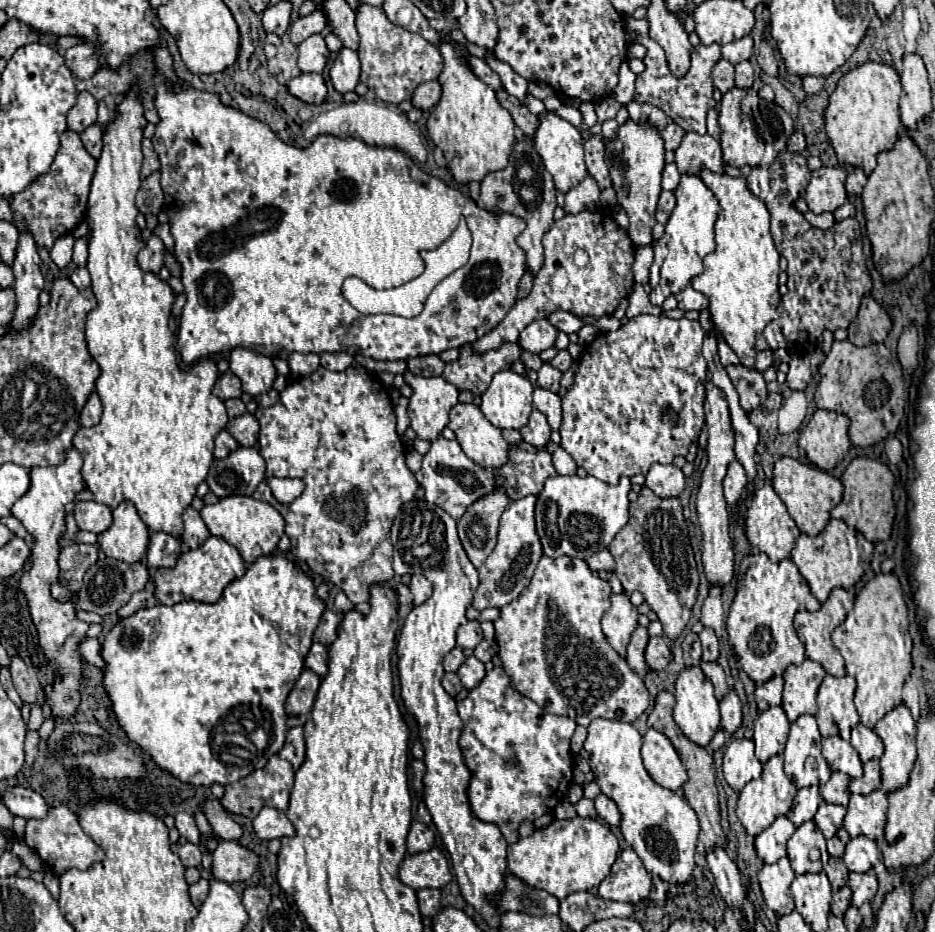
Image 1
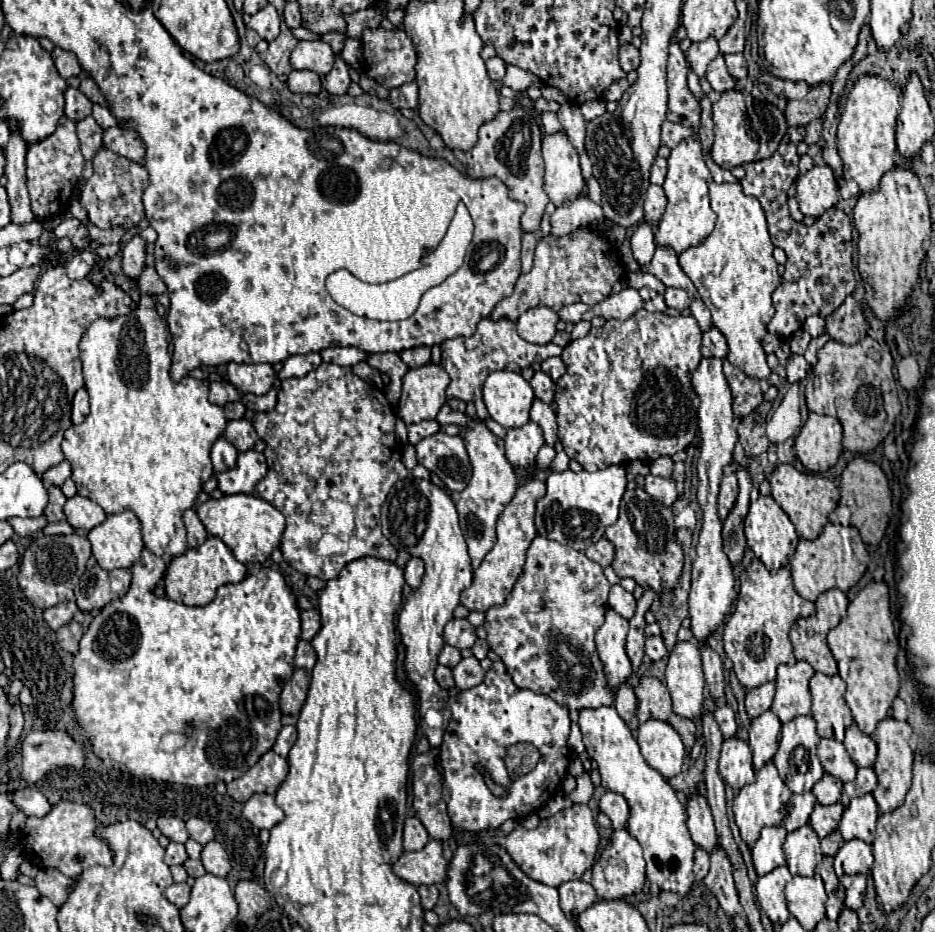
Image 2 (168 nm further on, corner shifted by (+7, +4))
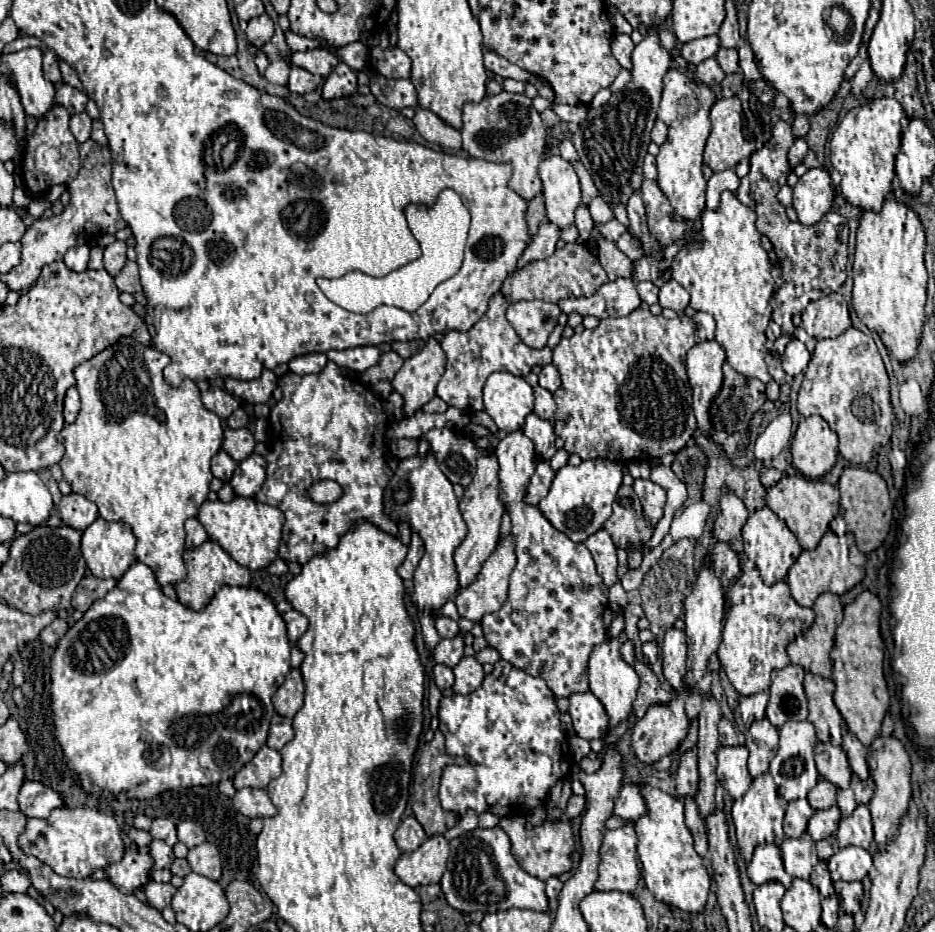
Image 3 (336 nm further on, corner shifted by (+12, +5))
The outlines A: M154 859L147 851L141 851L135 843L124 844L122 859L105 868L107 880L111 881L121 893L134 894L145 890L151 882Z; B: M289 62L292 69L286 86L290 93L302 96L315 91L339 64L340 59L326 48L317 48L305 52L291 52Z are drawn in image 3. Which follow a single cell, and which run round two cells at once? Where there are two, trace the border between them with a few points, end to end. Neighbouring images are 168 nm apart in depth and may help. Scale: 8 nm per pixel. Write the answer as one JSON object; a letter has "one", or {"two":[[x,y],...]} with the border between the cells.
{"A":"one","B":{"two":[[292,66],[300,66],[322,79]]}}

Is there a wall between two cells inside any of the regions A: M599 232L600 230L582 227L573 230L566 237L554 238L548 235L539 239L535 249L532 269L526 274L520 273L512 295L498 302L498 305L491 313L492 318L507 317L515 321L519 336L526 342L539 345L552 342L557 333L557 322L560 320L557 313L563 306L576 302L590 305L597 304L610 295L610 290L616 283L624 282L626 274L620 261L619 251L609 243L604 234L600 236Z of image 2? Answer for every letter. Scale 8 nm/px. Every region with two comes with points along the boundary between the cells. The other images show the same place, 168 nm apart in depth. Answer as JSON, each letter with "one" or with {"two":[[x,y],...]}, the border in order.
{"A":{"two":[[557,312],[547,305],[536,305],[526,309],[514,320]]}}

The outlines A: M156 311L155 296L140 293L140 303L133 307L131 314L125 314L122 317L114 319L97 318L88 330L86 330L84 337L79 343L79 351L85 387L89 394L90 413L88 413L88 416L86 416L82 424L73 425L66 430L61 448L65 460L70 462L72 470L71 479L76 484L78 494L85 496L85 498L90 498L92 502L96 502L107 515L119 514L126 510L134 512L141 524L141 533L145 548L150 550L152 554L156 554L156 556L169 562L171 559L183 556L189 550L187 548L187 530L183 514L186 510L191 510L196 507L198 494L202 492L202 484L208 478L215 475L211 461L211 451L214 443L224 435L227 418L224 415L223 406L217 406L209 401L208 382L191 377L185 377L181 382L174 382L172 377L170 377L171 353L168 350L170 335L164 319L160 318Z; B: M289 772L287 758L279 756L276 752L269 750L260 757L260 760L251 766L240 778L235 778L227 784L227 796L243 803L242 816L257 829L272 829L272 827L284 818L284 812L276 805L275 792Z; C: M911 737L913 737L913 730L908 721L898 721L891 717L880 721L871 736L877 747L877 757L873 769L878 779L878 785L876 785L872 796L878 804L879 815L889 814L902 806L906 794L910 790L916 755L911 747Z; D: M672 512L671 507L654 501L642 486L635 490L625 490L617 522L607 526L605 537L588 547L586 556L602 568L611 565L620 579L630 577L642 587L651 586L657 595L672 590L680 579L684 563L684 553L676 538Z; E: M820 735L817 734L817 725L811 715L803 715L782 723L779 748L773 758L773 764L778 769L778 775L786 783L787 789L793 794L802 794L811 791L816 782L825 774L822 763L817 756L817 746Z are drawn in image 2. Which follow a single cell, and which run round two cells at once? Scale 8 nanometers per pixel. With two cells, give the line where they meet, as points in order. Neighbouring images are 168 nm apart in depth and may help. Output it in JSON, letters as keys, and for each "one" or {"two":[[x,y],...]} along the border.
{"A":"one","B":{"two":[[274,795],[264,792],[252,793],[242,802]]},"C":"one","D":{"two":[[605,537],[613,543],[614,557],[612,564]]},"E":"one"}

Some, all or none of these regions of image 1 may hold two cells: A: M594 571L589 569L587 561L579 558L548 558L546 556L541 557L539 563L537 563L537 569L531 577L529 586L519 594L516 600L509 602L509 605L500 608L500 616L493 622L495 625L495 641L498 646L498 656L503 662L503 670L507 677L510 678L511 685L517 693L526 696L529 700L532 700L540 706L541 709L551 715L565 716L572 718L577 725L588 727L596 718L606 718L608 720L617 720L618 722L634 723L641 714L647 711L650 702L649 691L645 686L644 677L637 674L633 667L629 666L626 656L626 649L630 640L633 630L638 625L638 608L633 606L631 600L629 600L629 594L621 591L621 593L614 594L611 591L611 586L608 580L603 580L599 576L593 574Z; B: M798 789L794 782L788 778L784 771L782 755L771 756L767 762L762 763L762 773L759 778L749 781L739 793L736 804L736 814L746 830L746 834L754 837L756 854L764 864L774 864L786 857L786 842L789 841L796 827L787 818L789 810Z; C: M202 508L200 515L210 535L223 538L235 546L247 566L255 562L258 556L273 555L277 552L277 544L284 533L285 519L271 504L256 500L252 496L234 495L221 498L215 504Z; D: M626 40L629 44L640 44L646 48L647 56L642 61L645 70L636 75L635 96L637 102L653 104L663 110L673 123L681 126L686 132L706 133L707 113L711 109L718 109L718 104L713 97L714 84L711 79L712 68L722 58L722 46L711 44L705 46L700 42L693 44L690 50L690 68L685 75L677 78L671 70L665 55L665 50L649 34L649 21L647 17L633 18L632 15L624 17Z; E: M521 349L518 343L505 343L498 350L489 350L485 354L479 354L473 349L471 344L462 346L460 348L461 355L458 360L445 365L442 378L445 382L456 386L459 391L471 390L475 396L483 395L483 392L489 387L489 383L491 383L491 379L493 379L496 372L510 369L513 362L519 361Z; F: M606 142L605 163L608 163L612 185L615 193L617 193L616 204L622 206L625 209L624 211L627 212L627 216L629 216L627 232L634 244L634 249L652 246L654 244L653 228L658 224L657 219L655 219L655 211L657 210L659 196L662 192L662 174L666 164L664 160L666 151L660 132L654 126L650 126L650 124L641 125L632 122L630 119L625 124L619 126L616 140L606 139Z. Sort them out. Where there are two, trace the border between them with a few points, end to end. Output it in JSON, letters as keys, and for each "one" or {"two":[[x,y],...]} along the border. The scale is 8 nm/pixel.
{"A":{"two":[[612,593],[600,624],[610,645],[624,657]]},"B":{"two":[[785,815],[777,816],[754,837]]},"C":"one","D":"one","E":"one","F":"one"}

